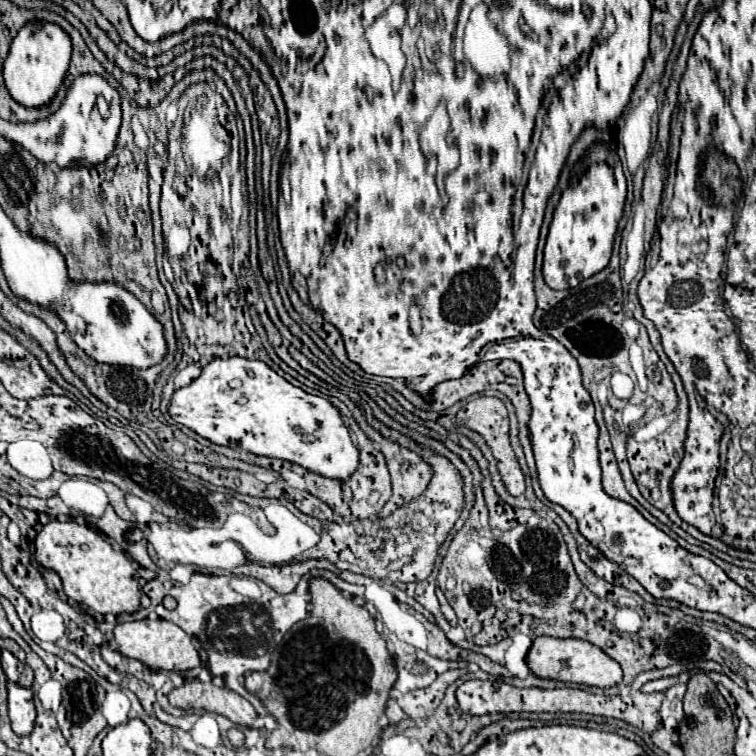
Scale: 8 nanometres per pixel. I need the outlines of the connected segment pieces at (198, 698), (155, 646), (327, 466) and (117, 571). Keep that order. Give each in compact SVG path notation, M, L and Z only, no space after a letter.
M199 679L185 681L181 687L169 693L169 703L179 709L205 709L211 713L219 713L231 719L237 725L253 725L257 717L253 705L227 687L217 687L213 683L203 683Z
M141 619L131 623L119 623L115 627L115 641L119 645L119 651L125 657L137 659L145 663L151 669L165 669L165 671L187 671L201 665L199 653L191 643L191 637L177 627L175 623L169 623L165 619Z
M215 357L203 367L197 379L173 393L169 403L169 415L175 423L189 427L191 431L209 439L215 445L241 447L255 455L285 459L323 477L349 479L351 473L357 469L357 447L353 445L349 429L343 425L339 411L327 399L309 395L303 389L291 385L273 369L269 369L263 361L251 361L243 357Z
M49 521L34 540L34 558L59 573L67 597L97 613L133 613L139 609L141 589L135 569L123 551L117 551L99 531L73 521Z

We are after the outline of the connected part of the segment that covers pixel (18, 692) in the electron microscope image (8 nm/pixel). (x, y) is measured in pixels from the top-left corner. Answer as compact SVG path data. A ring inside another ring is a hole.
M17 683L7 685L9 691L9 719L11 727L19 737L27 737L31 729L35 729L35 703L33 703L33 691L19 687Z

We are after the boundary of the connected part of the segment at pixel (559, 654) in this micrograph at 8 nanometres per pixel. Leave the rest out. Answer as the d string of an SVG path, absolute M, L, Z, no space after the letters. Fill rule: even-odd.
M535 637L527 653L527 665L537 677L561 679L561 681L571 681L579 685L591 685L591 687L613 687L623 679L621 665L615 659L607 657L607 653L603 653L599 647L583 639Z

